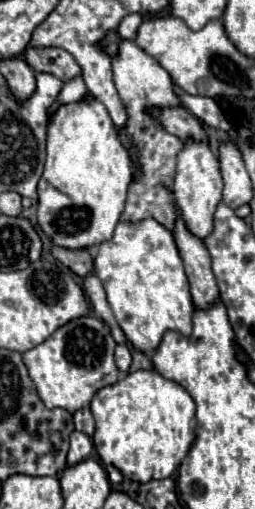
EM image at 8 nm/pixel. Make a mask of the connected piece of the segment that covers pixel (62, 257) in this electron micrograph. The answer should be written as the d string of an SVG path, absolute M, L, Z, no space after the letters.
M52 245L52 255L54 259L58 259L62 265L70 267L78 277L86 277L92 273L94 269L94 259L90 255L88 249L82 249L82 251L70 251L66 247L58 247L58 245Z

